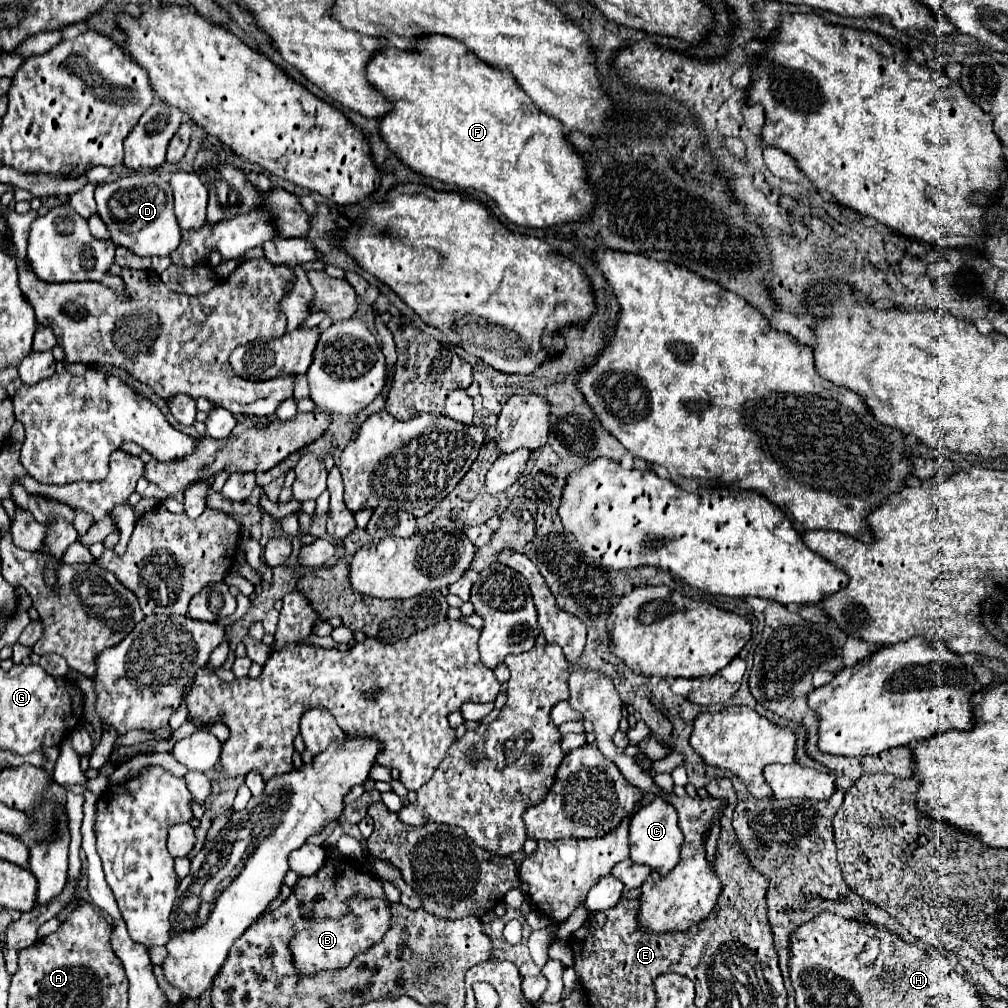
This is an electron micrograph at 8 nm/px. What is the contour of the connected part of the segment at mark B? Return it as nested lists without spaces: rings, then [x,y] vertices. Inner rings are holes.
[[[351,896],[345,900],[349,914],[345,914],[341,920],[333,918],[323,918],[311,922],[303,932],[299,932],[289,948],[291,948],[291,958],[293,964],[299,972],[299,976],[315,976],[323,970],[341,970],[351,964],[351,960],[359,952],[367,952],[371,944],[379,944],[379,940],[387,934],[389,920],[391,920],[391,904],[387,898],[357,898]]]

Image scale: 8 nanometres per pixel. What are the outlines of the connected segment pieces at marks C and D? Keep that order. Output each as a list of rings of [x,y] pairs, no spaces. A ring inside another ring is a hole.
[[[655,798],[651,804],[639,808],[631,816],[629,844],[631,844],[631,860],[633,862],[647,864],[659,872],[669,872],[671,868],[675,868],[675,864],[679,862],[679,848],[683,844],[683,832],[679,828],[675,808],[671,808],[667,802],[663,802],[659,798]]]
[[[159,174],[121,176],[95,188],[99,216],[111,232],[111,240],[137,256],[169,256],[181,242],[181,228],[173,212],[173,192]]]

